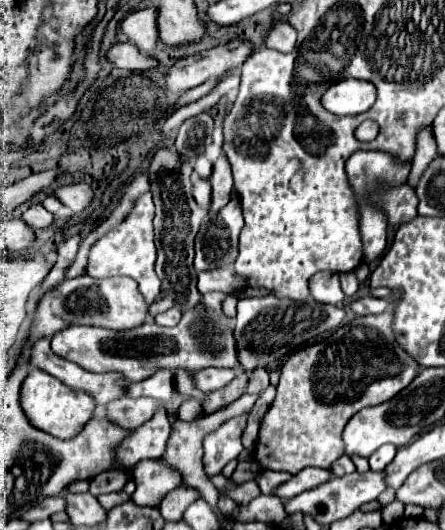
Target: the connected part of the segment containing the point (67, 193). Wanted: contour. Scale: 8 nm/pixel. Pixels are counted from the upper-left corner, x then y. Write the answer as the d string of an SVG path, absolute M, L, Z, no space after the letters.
M73 183L73 185L55 189L55 197L75 213L83 211L91 203L91 195L93 193L87 183Z

